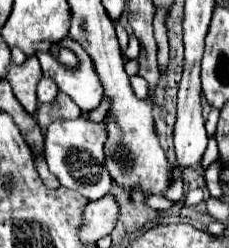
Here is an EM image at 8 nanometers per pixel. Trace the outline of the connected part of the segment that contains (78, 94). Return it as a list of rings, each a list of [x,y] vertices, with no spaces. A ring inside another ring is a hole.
[[[64,38],[52,50],[36,52],[36,56],[42,64],[44,76],[52,78],[58,84],[58,88],[62,92],[66,92],[80,106],[82,112],[90,112],[90,110],[98,108],[98,104],[102,102],[100,80],[92,68],[90,56],[84,52],[84,48],[80,48],[80,44],[76,44],[70,38]],[[58,48],[70,48],[78,56],[78,66],[68,68],[64,64],[60,64],[56,58]]]

